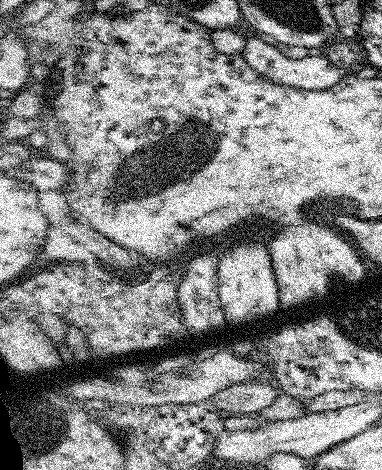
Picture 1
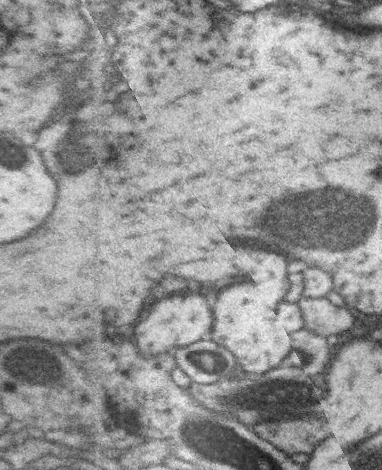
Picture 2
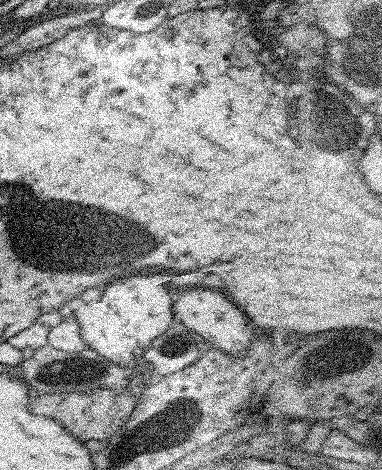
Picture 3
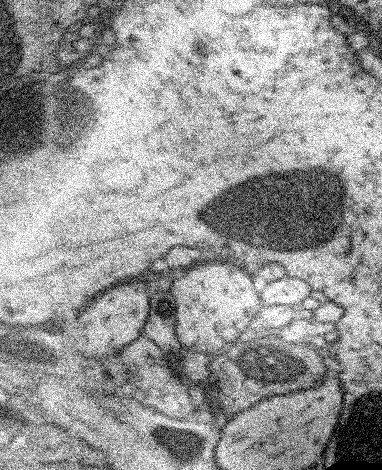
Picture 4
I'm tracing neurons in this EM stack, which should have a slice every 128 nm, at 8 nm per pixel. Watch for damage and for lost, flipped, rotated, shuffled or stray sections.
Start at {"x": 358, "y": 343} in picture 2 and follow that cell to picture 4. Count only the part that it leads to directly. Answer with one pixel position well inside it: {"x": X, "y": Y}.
{"x": 282, "y": 436}

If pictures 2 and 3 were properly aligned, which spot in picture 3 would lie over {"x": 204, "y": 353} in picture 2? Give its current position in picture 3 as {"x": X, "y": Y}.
{"x": 172, "y": 338}

